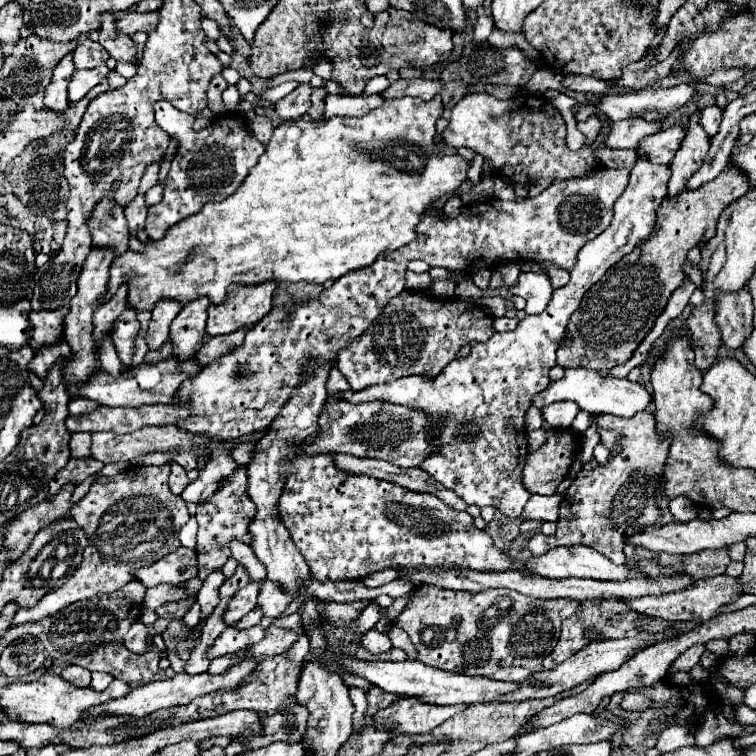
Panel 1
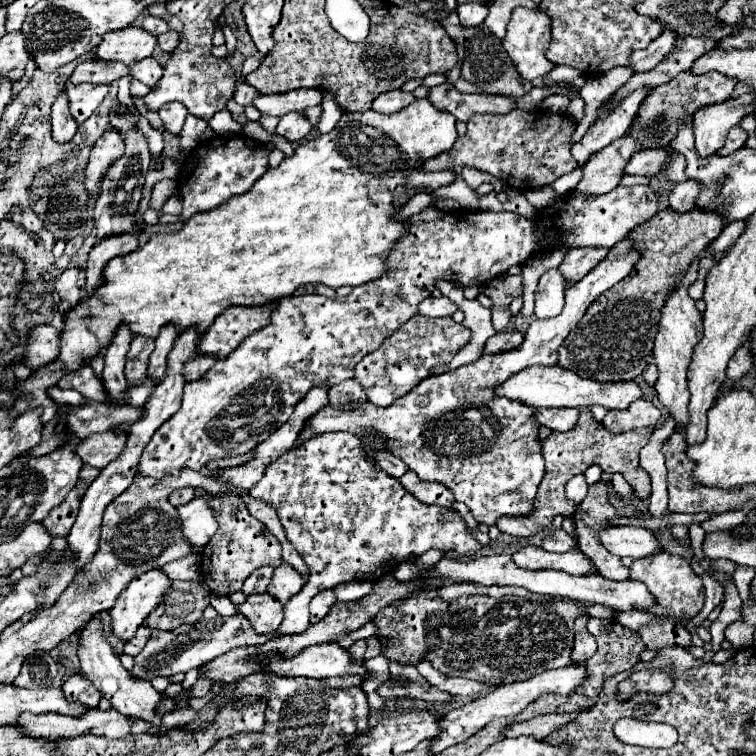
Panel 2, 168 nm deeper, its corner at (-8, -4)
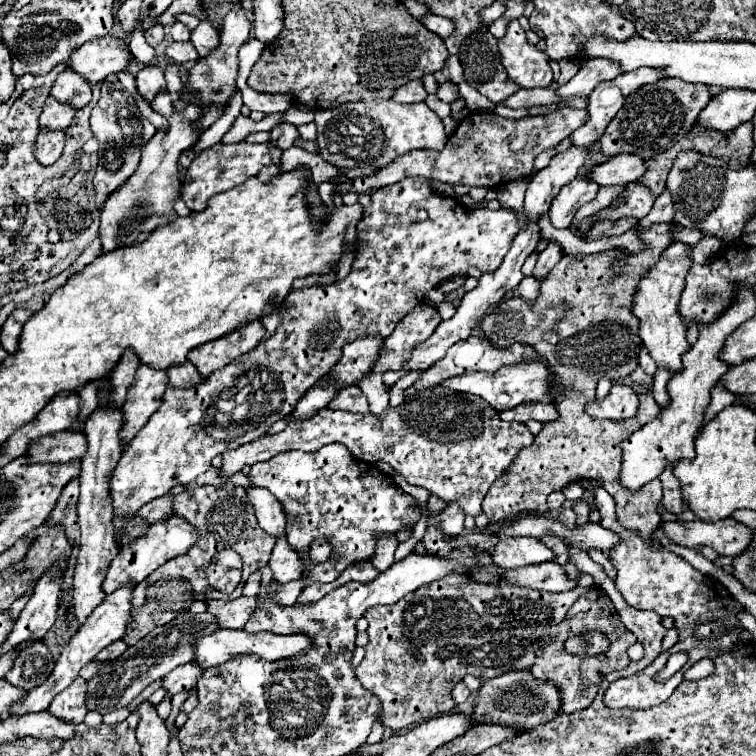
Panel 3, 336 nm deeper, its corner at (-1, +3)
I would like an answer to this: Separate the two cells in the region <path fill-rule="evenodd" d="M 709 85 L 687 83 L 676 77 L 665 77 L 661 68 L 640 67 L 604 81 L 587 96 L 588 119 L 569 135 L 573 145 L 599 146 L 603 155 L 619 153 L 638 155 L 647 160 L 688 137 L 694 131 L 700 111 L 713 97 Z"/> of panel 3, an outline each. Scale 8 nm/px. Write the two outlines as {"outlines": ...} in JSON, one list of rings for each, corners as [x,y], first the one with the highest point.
{"outlines":[[[[640,67],[640,69],[635,69],[634,71],[620,73],[615,79],[599,83],[594,91],[587,96],[586,111],[588,112],[588,119],[584,122],[584,125],[581,125],[579,129],[575,129],[569,135],[573,145],[593,147],[598,145],[605,129],[607,129],[612,118],[614,118],[615,113],[624,105],[624,101],[627,100],[628,96],[643,85],[656,83],[662,78],[664,78],[664,74],[661,68]]],[[[665,77],[656,83],[643,85],[628,96],[621,109],[615,113],[604,135],[599,139],[599,150],[603,155],[613,157],[619,153],[638,155],[647,160],[688,137],[688,131],[694,131],[700,111],[713,97],[709,85],[687,83],[676,77]]]]}

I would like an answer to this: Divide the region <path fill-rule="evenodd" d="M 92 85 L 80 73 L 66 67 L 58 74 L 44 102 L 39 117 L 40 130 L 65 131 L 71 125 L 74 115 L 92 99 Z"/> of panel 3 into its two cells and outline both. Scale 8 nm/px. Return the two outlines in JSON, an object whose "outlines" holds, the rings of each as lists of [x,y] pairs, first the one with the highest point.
{"outlines":[[[[66,67],[58,74],[51,87],[50,95],[59,101],[82,108],[92,99],[92,87],[83,75],[76,73],[71,67]]],[[[49,95],[44,102],[44,108],[39,117],[40,130],[50,129],[65,131],[71,125],[74,115],[81,108],[75,107],[68,102],[59,101],[53,95]]]]}

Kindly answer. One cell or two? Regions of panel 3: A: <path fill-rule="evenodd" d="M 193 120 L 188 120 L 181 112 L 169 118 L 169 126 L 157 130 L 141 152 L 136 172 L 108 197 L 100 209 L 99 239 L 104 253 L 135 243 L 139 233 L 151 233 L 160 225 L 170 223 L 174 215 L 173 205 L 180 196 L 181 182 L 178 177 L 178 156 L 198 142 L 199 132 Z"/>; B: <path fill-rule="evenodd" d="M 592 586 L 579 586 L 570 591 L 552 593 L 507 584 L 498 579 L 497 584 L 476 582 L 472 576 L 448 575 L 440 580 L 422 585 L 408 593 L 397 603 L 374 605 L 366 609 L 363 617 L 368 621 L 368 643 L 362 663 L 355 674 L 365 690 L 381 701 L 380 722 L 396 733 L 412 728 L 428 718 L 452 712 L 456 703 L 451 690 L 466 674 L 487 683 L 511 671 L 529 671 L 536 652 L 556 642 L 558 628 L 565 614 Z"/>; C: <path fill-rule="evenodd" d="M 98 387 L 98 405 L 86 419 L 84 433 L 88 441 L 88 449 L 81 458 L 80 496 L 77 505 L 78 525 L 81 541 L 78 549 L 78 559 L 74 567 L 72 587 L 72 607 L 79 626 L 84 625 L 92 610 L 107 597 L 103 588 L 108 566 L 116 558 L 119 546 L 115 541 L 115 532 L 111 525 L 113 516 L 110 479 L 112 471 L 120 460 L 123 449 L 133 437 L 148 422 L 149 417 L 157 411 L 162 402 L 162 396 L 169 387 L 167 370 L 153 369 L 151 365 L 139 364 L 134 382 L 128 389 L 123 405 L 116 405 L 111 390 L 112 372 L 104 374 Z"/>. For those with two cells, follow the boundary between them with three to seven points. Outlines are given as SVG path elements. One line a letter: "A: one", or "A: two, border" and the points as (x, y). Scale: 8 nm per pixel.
A: one
B: one
C: two, border (122, 405), (125, 414), (123, 416), (122, 430), (118, 435), (122, 449)

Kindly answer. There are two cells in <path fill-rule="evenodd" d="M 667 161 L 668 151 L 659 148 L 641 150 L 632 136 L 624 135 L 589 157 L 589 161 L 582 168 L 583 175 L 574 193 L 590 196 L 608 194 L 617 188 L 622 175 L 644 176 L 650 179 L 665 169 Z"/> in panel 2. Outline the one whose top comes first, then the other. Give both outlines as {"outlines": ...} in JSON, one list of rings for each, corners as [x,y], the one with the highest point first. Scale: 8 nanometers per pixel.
{"outlines":[[[[624,135],[593,154],[582,168],[583,175],[574,193],[602,196],[617,188],[622,180],[623,168],[639,149],[632,136]]],[[[659,148],[635,152],[623,168],[623,175],[644,176],[651,178],[665,169],[668,151]]]]}

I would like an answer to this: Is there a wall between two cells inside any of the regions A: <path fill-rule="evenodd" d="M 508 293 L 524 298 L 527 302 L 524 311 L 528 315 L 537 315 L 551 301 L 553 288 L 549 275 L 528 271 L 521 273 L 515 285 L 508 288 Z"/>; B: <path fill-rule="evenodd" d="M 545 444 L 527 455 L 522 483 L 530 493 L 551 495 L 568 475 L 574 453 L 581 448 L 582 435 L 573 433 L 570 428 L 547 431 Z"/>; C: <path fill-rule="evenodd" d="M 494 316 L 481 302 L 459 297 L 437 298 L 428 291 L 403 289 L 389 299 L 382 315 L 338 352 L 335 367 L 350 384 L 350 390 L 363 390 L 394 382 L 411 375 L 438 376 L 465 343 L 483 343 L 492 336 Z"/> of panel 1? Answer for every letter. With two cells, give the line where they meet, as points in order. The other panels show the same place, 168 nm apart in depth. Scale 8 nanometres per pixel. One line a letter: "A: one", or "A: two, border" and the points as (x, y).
A: one
B: one
C: one

